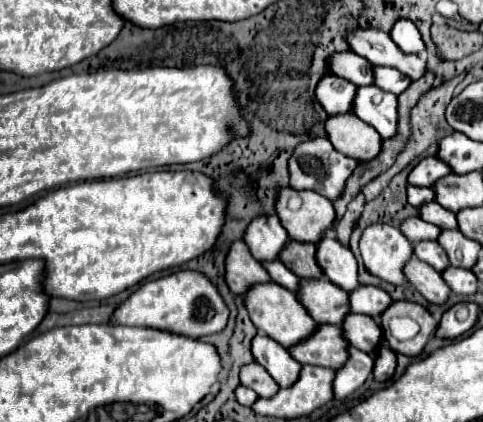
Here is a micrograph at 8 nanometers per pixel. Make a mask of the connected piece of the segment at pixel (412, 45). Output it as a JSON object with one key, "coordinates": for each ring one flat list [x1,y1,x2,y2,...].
{"coordinates":[[397,20,391,30,391,38,407,54,421,54,425,50,421,34,411,20]]}

